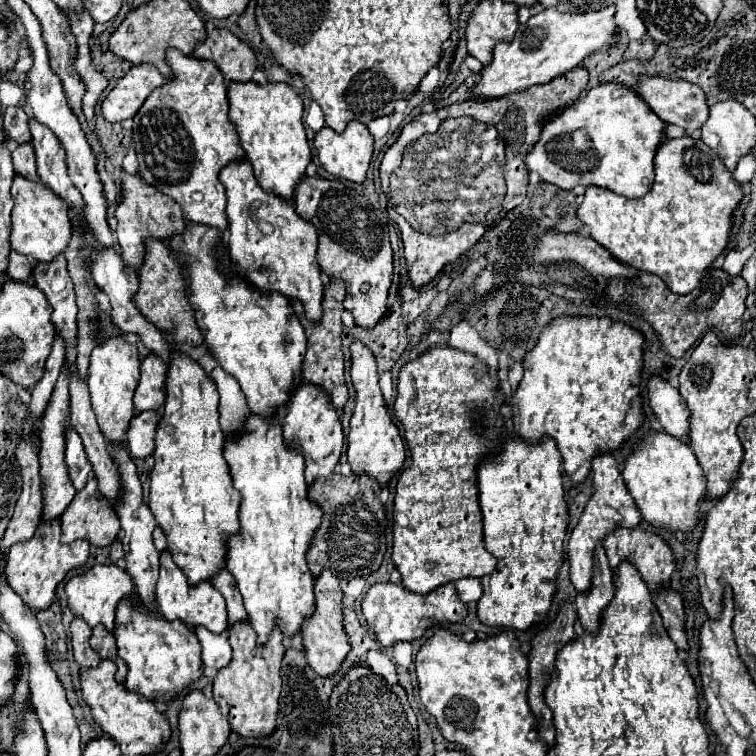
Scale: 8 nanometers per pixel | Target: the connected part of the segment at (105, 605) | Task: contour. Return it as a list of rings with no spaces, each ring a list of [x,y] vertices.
[[[96,564],[88,572],[72,576],[66,582],[64,590],[66,590],[66,596],[68,596],[68,606],[76,616],[82,616],[90,628],[94,628],[96,624],[104,624],[106,630],[110,630],[110,632],[114,628],[116,602],[120,602],[126,596],[136,598],[136,588],[134,588],[132,578],[128,576],[126,570],[120,570],[116,564],[110,564],[110,566]]]

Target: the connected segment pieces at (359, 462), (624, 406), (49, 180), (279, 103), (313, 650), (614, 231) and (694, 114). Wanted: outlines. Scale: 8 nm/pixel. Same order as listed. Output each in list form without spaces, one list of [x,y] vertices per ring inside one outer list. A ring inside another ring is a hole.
[[[352,342],[350,356],[352,356],[350,376],[352,376],[352,386],[356,390],[356,398],[354,398],[356,404],[354,404],[354,412],[350,418],[350,432],[348,432],[348,462],[354,474],[370,474],[380,484],[386,484],[394,472],[402,470],[402,464],[406,458],[406,446],[384,404],[384,398],[378,386],[374,354],[368,350],[366,344]]]
[[[558,316],[552,320],[552,324],[548,324],[542,332],[540,332],[540,338],[536,342],[536,346],[524,356],[524,376],[512,396],[512,402],[510,402],[510,410],[512,410],[512,422],[514,422],[514,430],[524,438],[524,440],[538,440],[540,436],[548,434],[556,440],[556,446],[562,454],[562,464],[564,464],[564,470],[566,474],[574,480],[574,482],[582,482],[588,472],[590,472],[590,462],[596,454],[602,454],[602,452],[610,452],[610,450],[616,450],[622,446],[622,442],[634,434],[638,430],[638,426],[644,422],[644,412],[642,408],[636,408],[632,406],[630,408],[630,402],[634,398],[640,400],[640,370],[642,370],[642,342],[644,342],[644,336],[634,330],[632,326],[624,324],[624,322],[616,322],[608,316],[602,316],[602,318],[592,318],[592,316]]]
[[[34,118],[30,120],[30,130],[32,130],[32,146],[36,150],[38,180],[46,184],[56,196],[60,196],[68,204],[68,210],[74,216],[80,216],[84,210],[84,202],[76,186],[68,178],[66,162],[64,162],[62,146],[58,146],[58,138],[54,138],[54,134],[46,130],[46,126],[38,126]]]
[[[230,82],[228,86],[230,120],[236,126],[240,146],[254,166],[256,180],[282,198],[294,196],[294,186],[304,176],[312,158],[302,124],[302,100],[286,82]]]
[[[322,570],[316,576],[314,582],[314,596],[316,596],[316,608],[312,616],[306,618],[302,624],[302,642],[304,642],[304,656],[308,664],[314,668],[314,672],[322,676],[330,676],[340,668],[340,662],[348,654],[350,646],[346,642],[346,632],[342,626],[342,590],[340,590],[340,580],[330,572]]]
[[[690,136],[664,138],[654,156],[654,170],[656,180],[650,192],[636,200],[600,186],[588,186],[576,216],[614,258],[638,270],[654,272],[676,294],[688,294],[710,262],[726,248],[732,210],[738,206],[742,190],[722,160],[702,140]]]
[[[660,76],[642,78],[640,84],[638,84],[638,94],[658,114],[660,120],[684,128],[686,134],[692,134],[694,130],[698,130],[706,122],[706,118],[708,118],[706,94],[704,94],[704,90],[700,86],[694,86],[690,82],[666,80],[666,78],[660,78]]]

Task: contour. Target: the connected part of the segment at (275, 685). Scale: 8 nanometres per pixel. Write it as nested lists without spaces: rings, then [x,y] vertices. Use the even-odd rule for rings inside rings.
[[[248,620],[234,622],[226,628],[230,646],[232,646],[232,660],[228,666],[218,670],[214,678],[212,692],[224,698],[230,706],[230,724],[240,736],[266,736],[276,726],[276,714],[278,714],[278,698],[280,698],[280,664],[284,656],[282,646],[282,632],[276,624],[268,642],[258,644],[256,632]]]

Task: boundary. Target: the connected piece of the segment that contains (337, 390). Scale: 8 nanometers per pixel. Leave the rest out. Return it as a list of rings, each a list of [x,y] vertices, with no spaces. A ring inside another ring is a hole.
[[[330,278],[330,282],[324,288],[324,298],[322,298],[322,320],[320,322],[310,322],[304,314],[304,306],[300,300],[292,300],[292,308],[300,320],[300,324],[304,326],[304,330],[308,332],[308,350],[306,350],[306,358],[302,362],[302,376],[306,382],[318,384],[322,388],[328,390],[328,394],[332,396],[332,402],[336,408],[342,408],[348,400],[348,388],[346,388],[346,378],[344,378],[344,354],[342,354],[342,320],[340,314],[344,310],[342,306],[342,298],[344,298],[344,282],[340,278]]]

